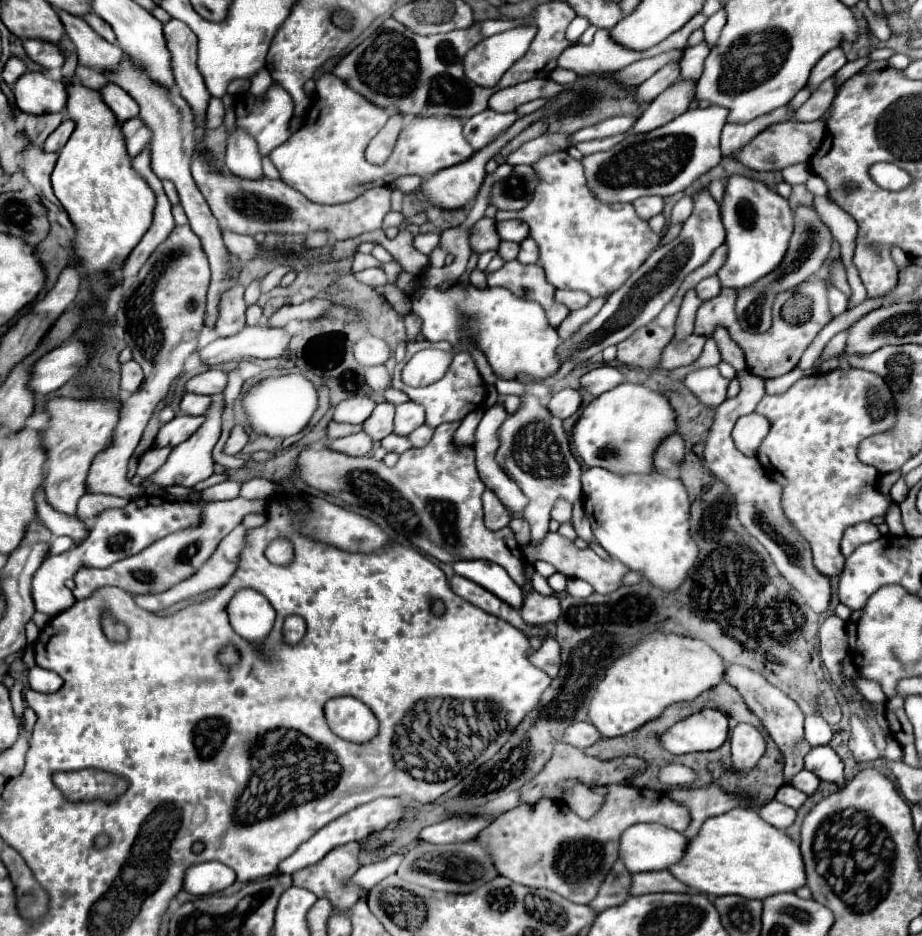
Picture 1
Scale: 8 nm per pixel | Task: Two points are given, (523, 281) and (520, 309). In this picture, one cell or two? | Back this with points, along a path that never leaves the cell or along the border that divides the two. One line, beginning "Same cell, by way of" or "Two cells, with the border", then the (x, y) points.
Two cells, with the border (488, 287), (506, 288), (519, 298), (538, 302), (542, 309), (545, 309), (549, 324), (557, 329)

